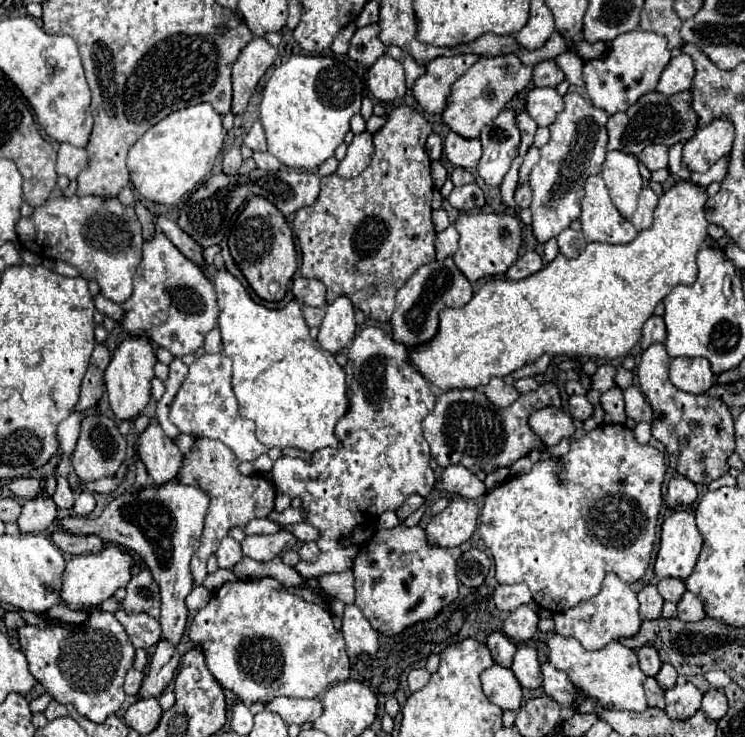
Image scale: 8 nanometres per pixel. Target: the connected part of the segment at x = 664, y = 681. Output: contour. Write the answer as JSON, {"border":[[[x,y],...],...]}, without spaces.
{"border":[[[663,663],[659,673],[655,675],[655,679],[661,685],[661,689],[671,689],[675,685],[675,681],[677,681],[677,671],[675,671],[675,667],[671,663]]]}

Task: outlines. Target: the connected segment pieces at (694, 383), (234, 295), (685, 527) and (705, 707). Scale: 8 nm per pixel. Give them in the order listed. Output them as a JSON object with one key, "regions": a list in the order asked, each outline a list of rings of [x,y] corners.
{"regions":[[[[675,357],[669,369],[671,383],[687,393],[705,393],[713,385],[713,373],[705,357]]],[[[217,269],[213,277],[217,301],[221,307],[219,329],[223,351],[233,361],[233,393],[239,401],[239,413],[257,425],[257,439],[267,447],[295,447],[307,453],[323,447],[341,447],[335,437],[337,421],[347,413],[347,385],[345,371],[335,361],[335,355],[325,351],[315,339],[309,337],[309,327],[303,319],[301,305],[293,299],[283,309],[269,309],[255,303],[249,291],[227,269]]],[[[677,511],[661,525],[661,543],[655,559],[655,575],[659,579],[687,579],[693,573],[701,553],[701,535],[695,525],[693,511]]],[[[709,689],[705,695],[703,695],[703,705],[701,705],[701,711],[713,719],[713,721],[719,721],[725,713],[727,713],[727,697],[721,689]]]]}

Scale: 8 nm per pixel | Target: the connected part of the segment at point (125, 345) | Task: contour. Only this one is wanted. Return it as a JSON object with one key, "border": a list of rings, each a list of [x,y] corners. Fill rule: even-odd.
{"border":[[[137,337],[137,339],[125,339],[115,355],[111,357],[109,367],[105,369],[105,387],[109,395],[109,405],[119,421],[129,421],[141,413],[141,409],[149,403],[149,393],[151,393],[151,379],[155,377],[153,365],[157,357],[153,353],[153,347],[147,337]]]}

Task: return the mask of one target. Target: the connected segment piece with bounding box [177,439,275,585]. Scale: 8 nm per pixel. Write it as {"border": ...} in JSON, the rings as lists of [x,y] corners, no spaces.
{"border":[[[197,439],[191,453],[185,455],[183,467],[177,475],[179,483],[199,485],[211,497],[211,507],[209,507],[207,517],[205,517],[205,529],[203,529],[203,535],[201,535],[201,545],[199,545],[199,549],[195,551],[195,555],[191,559],[193,585],[201,585],[205,581],[205,577],[207,577],[207,559],[217,551],[219,541],[229,533],[231,527],[245,527],[251,519],[267,517],[273,511],[273,505],[275,505],[275,487],[273,487],[273,483],[267,477],[263,477],[261,473],[245,477],[245,475],[239,473],[237,465],[239,465],[239,459],[221,441]]]}

